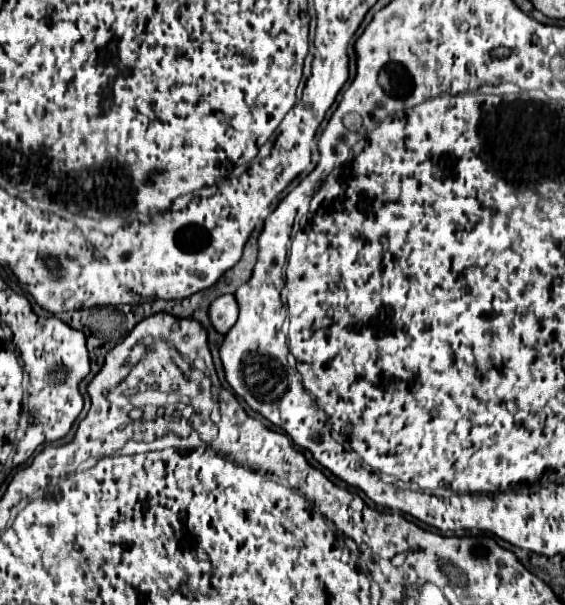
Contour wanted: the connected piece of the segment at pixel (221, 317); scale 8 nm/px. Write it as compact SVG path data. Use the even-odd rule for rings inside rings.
M222 295L222 297L214 299L208 315L210 315L210 321L212 321L214 329L220 335L226 335L238 319L238 303L234 301L234 295Z

